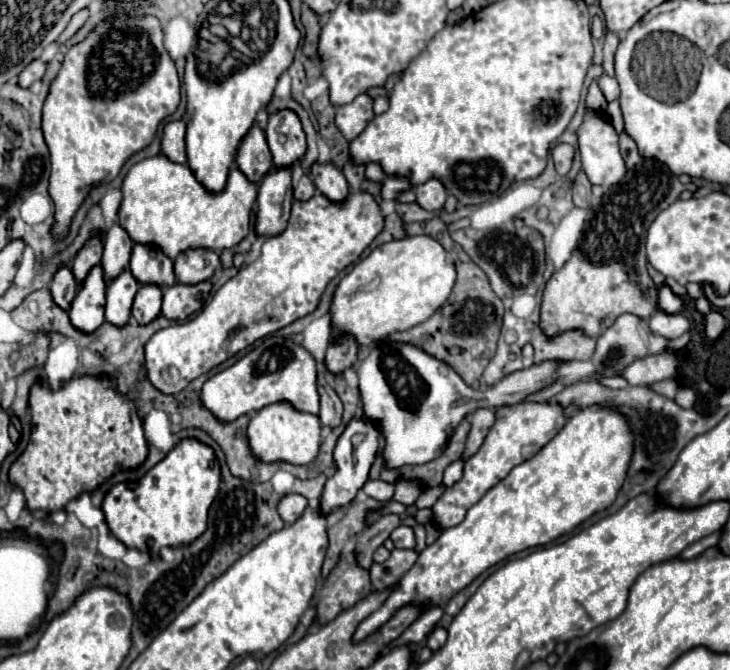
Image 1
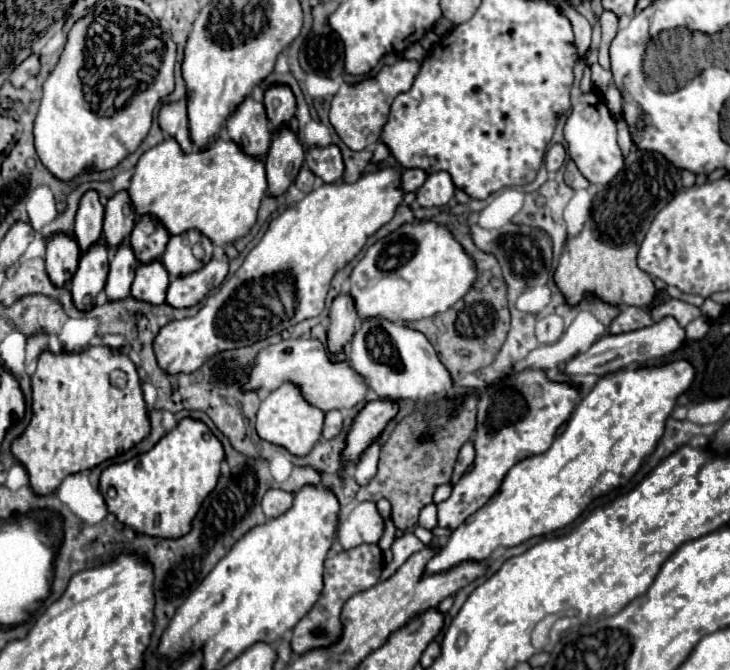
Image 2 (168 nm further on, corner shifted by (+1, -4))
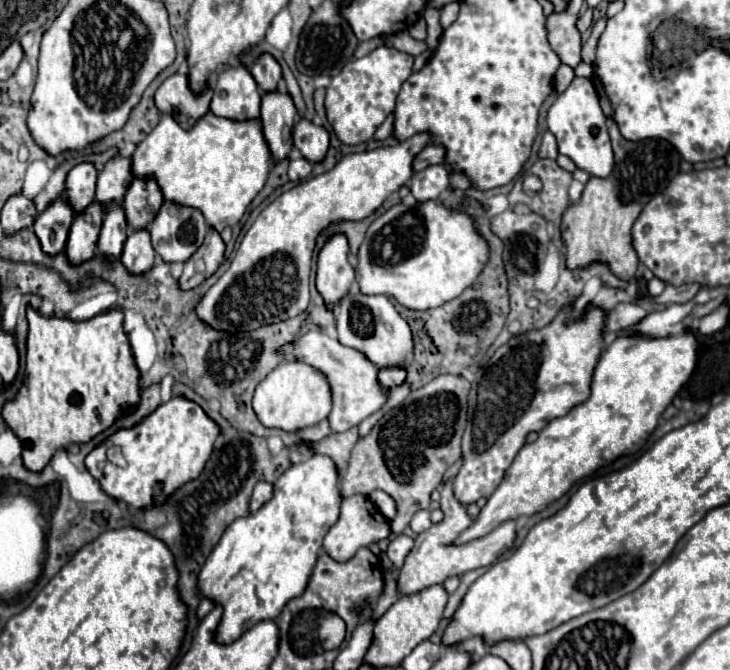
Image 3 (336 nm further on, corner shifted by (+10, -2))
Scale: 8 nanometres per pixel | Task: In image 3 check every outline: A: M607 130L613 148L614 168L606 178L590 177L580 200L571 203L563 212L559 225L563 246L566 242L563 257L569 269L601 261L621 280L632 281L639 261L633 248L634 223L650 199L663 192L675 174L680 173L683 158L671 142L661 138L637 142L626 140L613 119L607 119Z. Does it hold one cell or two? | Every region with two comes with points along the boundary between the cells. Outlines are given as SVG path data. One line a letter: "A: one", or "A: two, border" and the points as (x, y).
A: one

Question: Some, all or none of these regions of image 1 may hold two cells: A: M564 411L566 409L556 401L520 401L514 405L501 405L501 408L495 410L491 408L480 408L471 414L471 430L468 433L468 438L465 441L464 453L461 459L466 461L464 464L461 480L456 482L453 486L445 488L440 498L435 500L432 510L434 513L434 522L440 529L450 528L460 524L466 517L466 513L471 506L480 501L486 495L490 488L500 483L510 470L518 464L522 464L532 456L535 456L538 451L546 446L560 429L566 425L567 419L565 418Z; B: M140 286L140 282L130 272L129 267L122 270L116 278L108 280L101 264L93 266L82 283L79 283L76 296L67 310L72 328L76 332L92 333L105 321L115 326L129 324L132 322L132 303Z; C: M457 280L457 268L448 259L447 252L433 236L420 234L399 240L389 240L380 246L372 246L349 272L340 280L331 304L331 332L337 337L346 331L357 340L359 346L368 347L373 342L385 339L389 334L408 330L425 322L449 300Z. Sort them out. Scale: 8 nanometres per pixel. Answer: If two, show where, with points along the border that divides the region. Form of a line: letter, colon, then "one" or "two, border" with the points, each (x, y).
A: two, border (494, 410), (491, 425), (487, 429), (483, 441), (466, 461)
B: two, border (108, 280), (104, 296), (105, 320)
C: one

